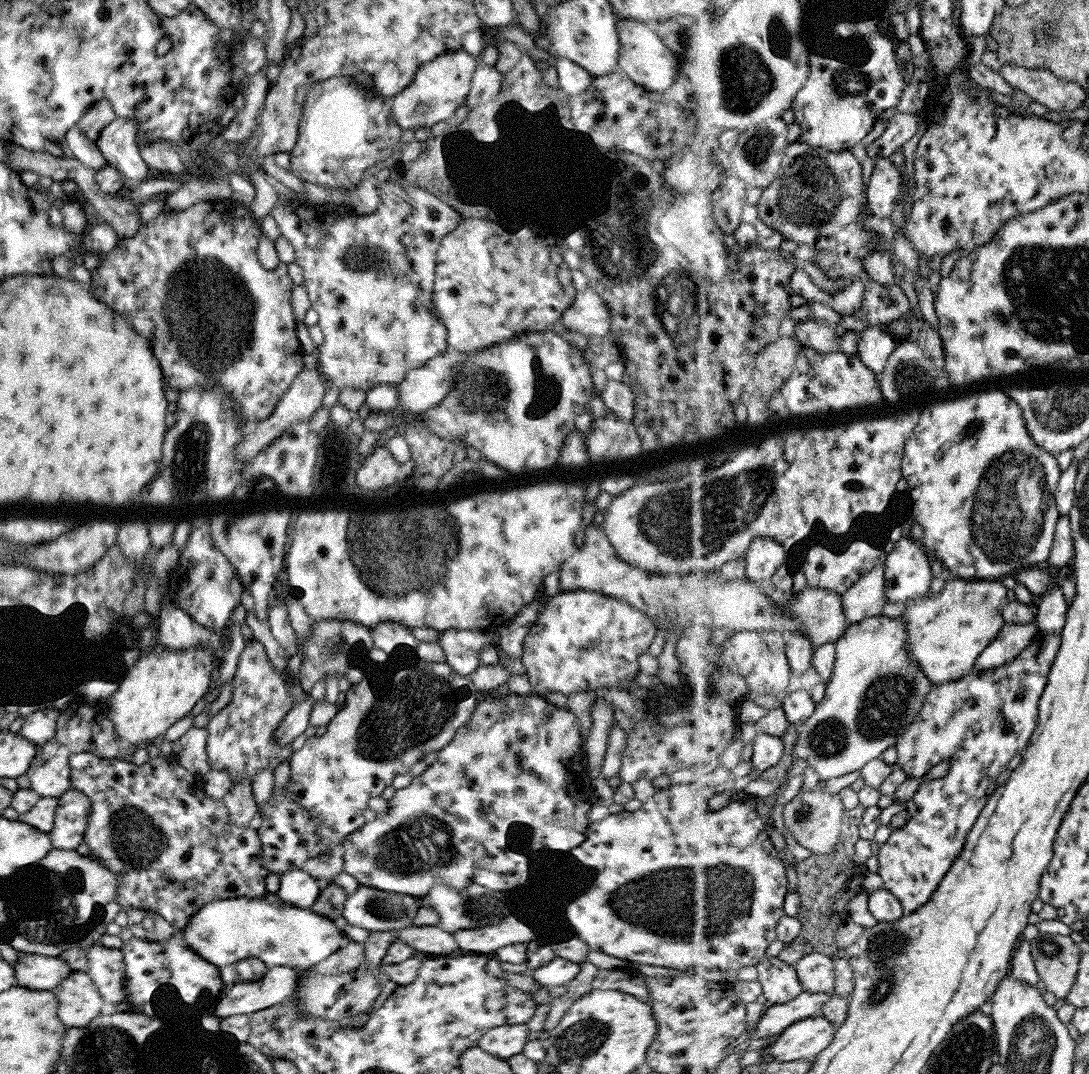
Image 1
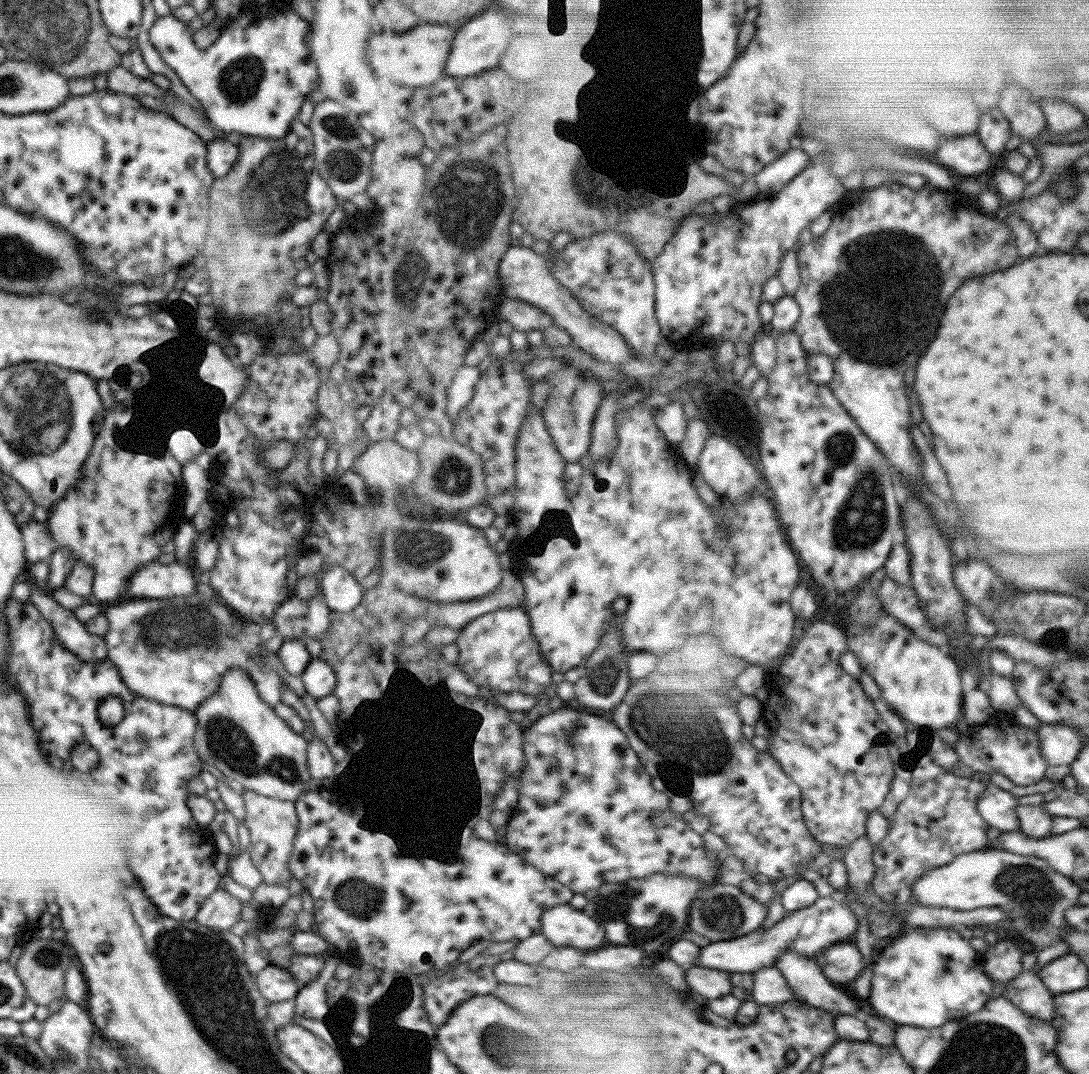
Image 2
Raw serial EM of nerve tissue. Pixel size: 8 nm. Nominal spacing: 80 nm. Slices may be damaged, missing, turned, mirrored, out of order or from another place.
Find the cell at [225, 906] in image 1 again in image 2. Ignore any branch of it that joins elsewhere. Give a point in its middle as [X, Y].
[809, 932]

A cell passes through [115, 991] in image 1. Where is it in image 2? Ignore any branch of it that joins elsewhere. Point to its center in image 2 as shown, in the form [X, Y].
[1004, 961]

